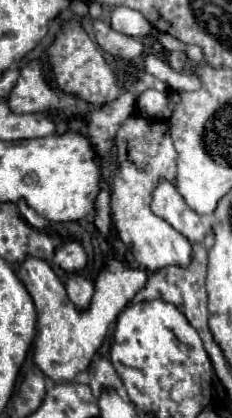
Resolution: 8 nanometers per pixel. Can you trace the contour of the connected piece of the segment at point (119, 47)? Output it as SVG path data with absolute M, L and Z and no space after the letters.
M94 21L92 29L94 29L94 37L96 37L98 45L106 53L120 57L120 59L136 59L136 57L144 55L144 43L142 41L132 39L132 37L122 35L122 33L116 33L104 21Z

